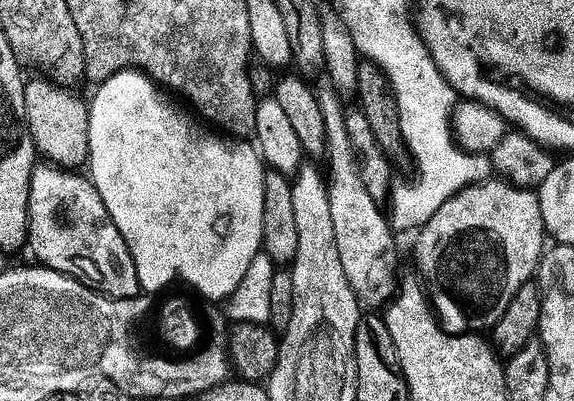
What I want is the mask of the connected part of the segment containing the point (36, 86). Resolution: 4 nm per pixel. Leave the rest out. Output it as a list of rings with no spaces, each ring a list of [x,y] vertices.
[[[50,78],[26,80],[25,105],[27,106],[27,120],[31,136],[35,142],[36,152],[43,155],[44,160],[50,161],[54,166],[64,169],[79,169],[91,158],[89,149],[89,117],[91,108],[88,100],[74,95],[74,90],[60,86]]]

